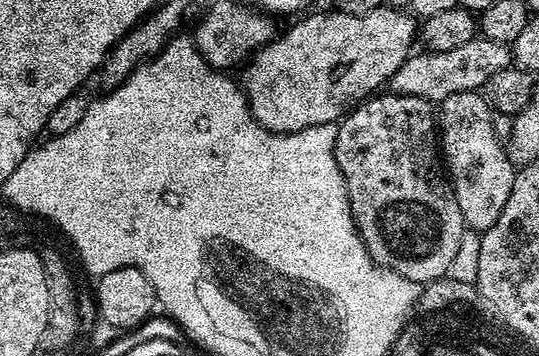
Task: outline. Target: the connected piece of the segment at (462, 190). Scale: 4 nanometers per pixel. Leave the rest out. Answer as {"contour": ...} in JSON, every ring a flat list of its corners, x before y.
{"contour":[[481,91,457,92,441,101,436,112,436,128,440,133,440,152,444,157,445,167,448,169,449,179,452,181,454,197,462,211,462,217,467,229,479,234,486,232,500,218,500,210,504,210,504,202,508,202,508,194,512,194,515,165,510,163,506,155,503,141,496,138,492,130,492,116,490,103]]}

